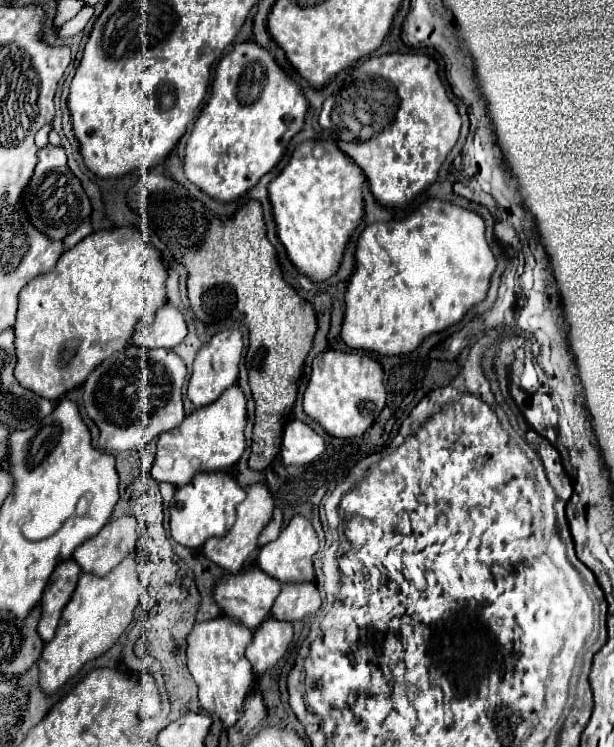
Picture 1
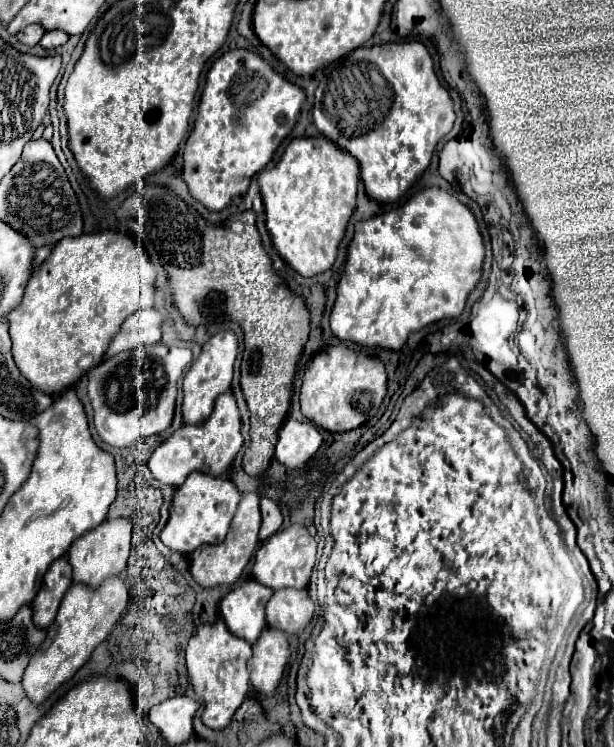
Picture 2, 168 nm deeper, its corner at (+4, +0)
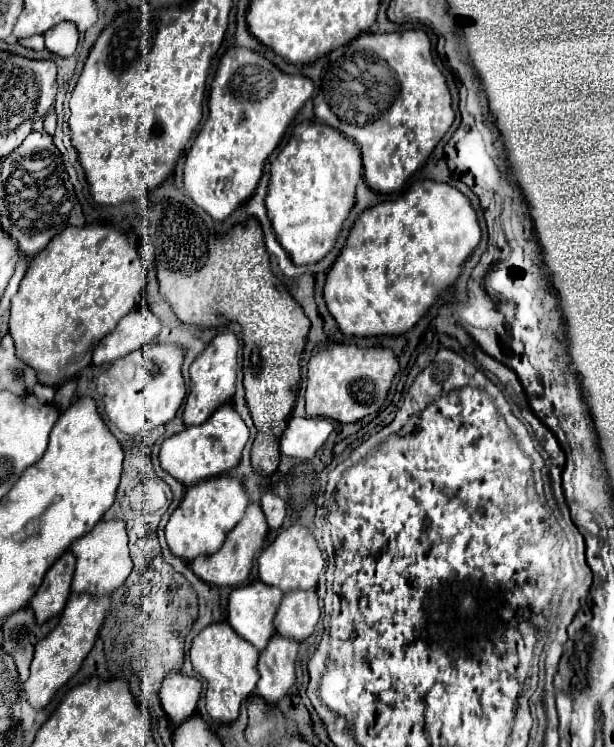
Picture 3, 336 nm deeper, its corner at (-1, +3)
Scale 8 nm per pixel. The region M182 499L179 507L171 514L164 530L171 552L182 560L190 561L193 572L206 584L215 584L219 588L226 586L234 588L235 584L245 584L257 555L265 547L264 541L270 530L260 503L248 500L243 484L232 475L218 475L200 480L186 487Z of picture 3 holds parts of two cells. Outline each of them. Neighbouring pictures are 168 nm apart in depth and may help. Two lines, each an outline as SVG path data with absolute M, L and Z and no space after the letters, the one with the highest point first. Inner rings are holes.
M215 476L186 487L181 504L165 526L165 538L174 556L192 561L200 555L216 554L250 504L243 484L233 476Z
M250 501L243 518L230 530L225 543L216 554L200 555L190 561L191 569L198 578L206 584L215 584L221 587L235 587L235 584L245 584L250 576L251 568L262 551L264 541L268 536L270 528L267 525L265 514L259 502Z

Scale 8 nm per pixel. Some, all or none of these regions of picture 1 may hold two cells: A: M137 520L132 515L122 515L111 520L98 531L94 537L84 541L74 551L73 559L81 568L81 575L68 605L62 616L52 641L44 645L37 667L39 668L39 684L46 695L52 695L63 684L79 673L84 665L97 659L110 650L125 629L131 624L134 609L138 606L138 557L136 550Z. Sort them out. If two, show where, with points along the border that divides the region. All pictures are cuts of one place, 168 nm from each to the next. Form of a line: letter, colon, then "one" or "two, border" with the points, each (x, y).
A: two, border (134, 551), (129, 552), (105, 575), (81, 572)

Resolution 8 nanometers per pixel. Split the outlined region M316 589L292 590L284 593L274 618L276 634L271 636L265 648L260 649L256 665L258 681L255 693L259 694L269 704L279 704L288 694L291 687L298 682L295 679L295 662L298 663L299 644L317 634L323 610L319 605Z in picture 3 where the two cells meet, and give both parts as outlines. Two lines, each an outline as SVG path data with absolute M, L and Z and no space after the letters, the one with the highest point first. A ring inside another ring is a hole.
M316 589L284 593L274 618L276 634L300 643L317 634L319 620L323 617L319 604Z
M274 634L265 648L260 649L256 665L258 681L255 693L269 704L279 704L295 679L295 662L298 663L300 642L288 636Z

